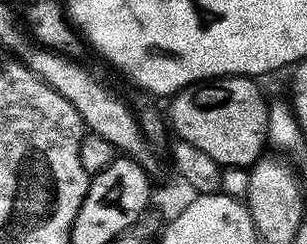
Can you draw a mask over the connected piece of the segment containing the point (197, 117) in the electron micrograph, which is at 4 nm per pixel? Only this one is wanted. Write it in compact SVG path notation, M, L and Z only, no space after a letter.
M232 76L189 86L186 90L180 90L178 94L170 99L171 107L165 112L166 117L168 119L185 118L185 122L191 122L191 126L193 126L189 130L203 132L209 138L209 144L215 150L215 155L212 158L221 168L249 168L249 160L253 160L255 163L258 162L264 153L263 146L268 145L267 112L269 109L268 103L266 101L263 103L262 92L251 82L254 81L247 76Z

